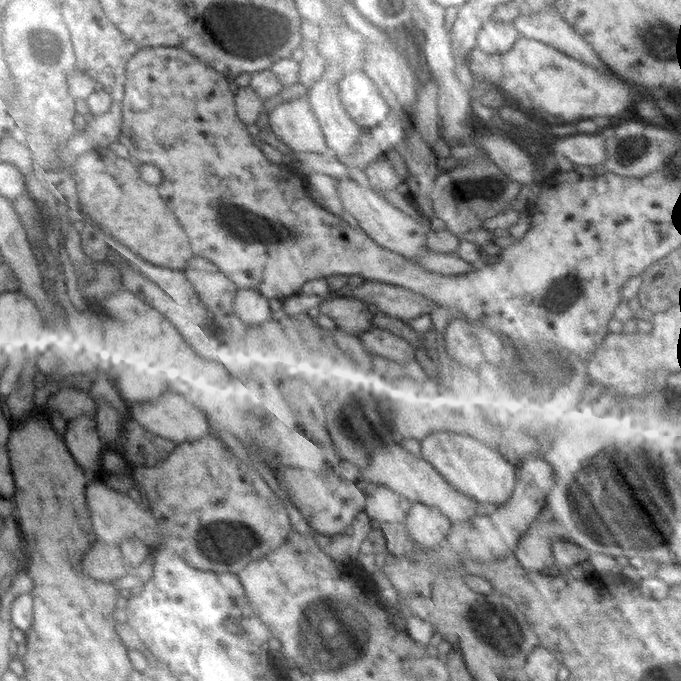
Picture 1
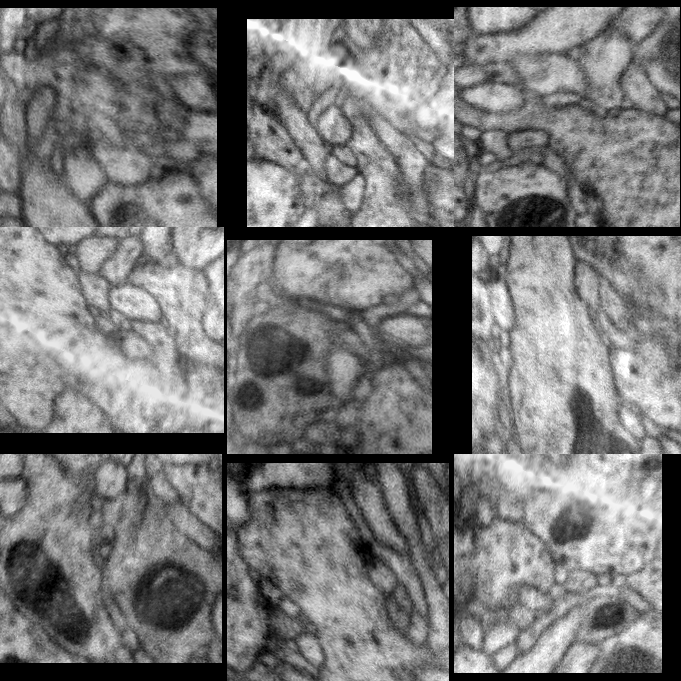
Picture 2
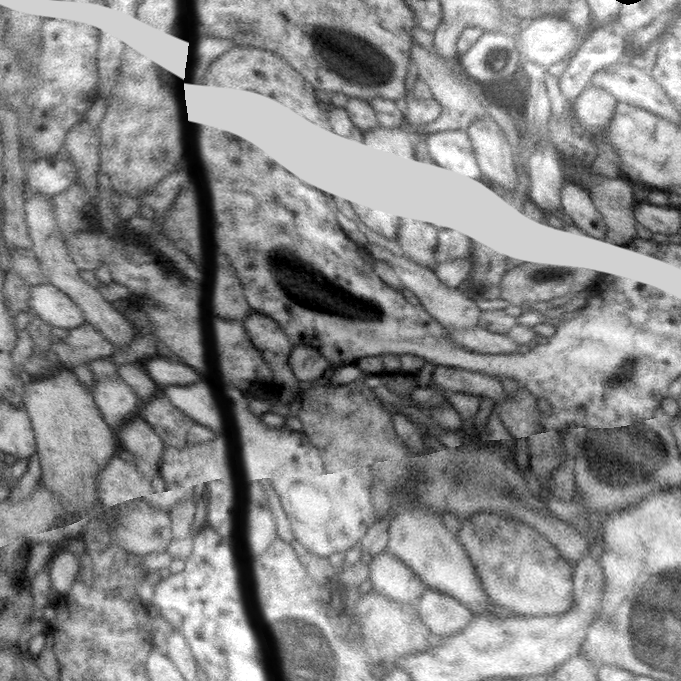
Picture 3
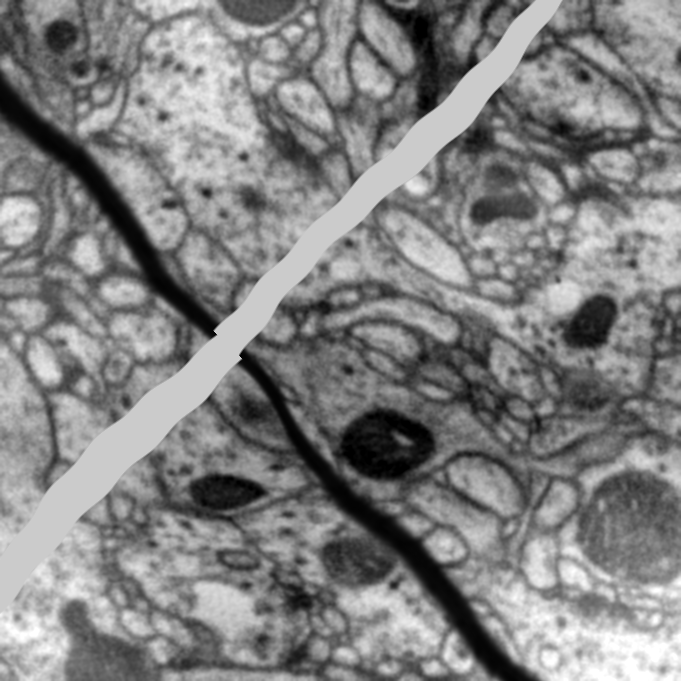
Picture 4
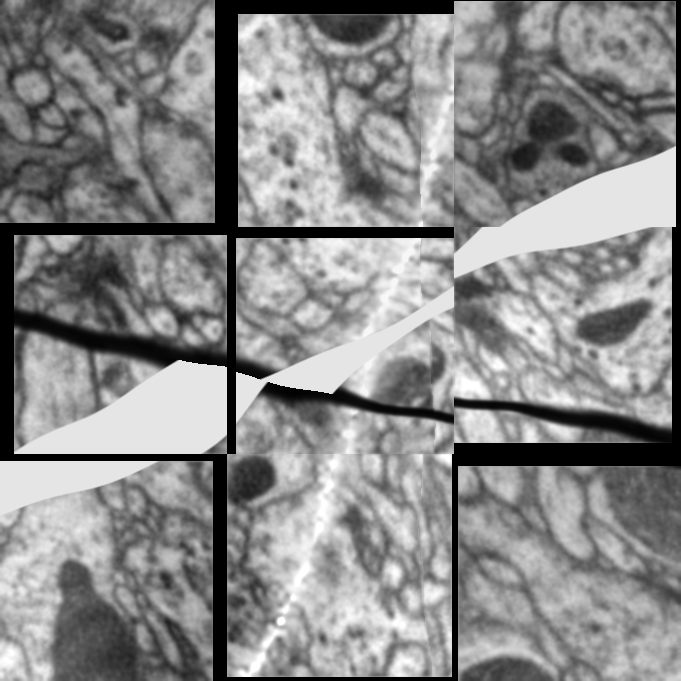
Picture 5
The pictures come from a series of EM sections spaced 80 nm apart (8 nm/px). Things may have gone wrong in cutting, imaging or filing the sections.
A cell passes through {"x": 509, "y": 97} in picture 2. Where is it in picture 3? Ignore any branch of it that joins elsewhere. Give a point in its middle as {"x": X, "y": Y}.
{"x": 443, "y": 616}

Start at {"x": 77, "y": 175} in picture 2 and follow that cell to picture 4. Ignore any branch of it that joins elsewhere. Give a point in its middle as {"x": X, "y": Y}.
{"x": 42, "y": 359}

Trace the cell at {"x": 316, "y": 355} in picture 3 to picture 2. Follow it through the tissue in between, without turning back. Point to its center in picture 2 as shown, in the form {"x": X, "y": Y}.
{"x": 110, "y": 480}

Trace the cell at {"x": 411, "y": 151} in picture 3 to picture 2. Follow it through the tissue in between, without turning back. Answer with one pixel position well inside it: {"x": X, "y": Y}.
{"x": 128, "y": 299}

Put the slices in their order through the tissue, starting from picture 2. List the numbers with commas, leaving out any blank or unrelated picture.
2, 5, 4, 1, 3

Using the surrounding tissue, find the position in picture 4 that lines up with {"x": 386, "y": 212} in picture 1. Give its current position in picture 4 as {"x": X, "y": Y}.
{"x": 414, "y": 227}

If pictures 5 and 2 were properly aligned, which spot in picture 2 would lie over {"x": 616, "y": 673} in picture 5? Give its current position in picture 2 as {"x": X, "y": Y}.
{"x": 619, "y": 195}

